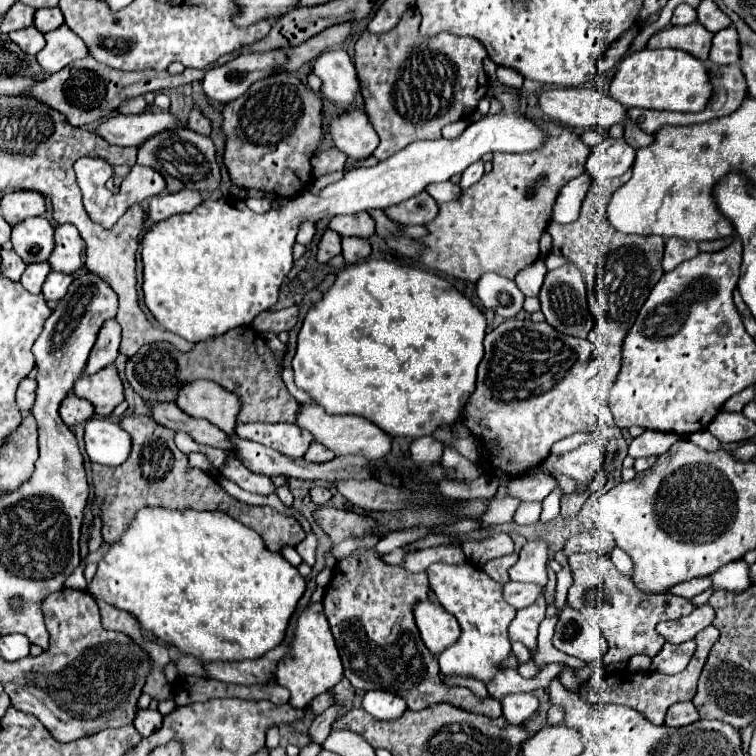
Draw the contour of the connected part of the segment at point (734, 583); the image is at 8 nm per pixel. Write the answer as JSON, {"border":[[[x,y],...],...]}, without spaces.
{"border":[[[745,560],[729,562],[729,566],[721,566],[721,570],[711,574],[715,590],[747,590],[753,586],[749,578],[749,566]]]}

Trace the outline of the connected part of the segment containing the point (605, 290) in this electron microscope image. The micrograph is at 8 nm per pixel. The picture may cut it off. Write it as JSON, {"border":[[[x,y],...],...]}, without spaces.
{"border":[[[625,172],[621,178],[611,178],[607,182],[593,182],[583,206],[581,214],[571,224],[555,224],[551,222],[547,232],[553,236],[553,248],[557,256],[569,258],[585,276],[587,280],[587,298],[589,298],[589,310],[597,324],[589,332],[589,340],[593,342],[595,350],[590,363],[583,366],[575,366],[575,394],[580,400],[602,399],[601,403],[609,403],[609,392],[621,372],[623,366],[623,340],[633,326],[645,298],[649,296],[649,290],[659,282],[663,276],[663,268],[659,268],[659,262],[663,258],[665,240],[661,236],[635,236],[635,234],[621,234],[617,232],[605,214],[605,208],[609,204],[611,194],[621,188],[631,178],[631,172]]]}

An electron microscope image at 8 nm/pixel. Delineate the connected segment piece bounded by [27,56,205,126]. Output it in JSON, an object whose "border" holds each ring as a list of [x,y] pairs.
{"border":[[[87,56],[83,60],[71,62],[57,74],[51,74],[47,80],[37,82],[31,90],[27,90],[27,94],[35,96],[37,100],[41,100],[43,104],[47,104],[55,110],[61,110],[73,126],[87,126],[91,122],[101,120],[107,114],[115,112],[117,106],[121,106],[121,102],[125,102],[129,98],[143,96],[147,92],[157,92],[163,88],[175,88],[181,84],[189,84],[193,80],[201,80],[203,74],[205,74],[205,70],[185,70],[181,76],[171,76],[167,70],[121,72],[121,70],[113,70],[101,62],[95,62],[91,56]]]}

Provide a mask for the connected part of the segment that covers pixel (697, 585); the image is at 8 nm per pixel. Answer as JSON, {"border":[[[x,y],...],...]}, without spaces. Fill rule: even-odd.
{"border":[[[697,578],[697,580],[689,580],[689,582],[683,582],[683,584],[677,584],[677,586],[671,586],[669,592],[675,594],[675,596],[683,596],[683,598],[693,598],[697,594],[701,594],[703,590],[707,590],[711,586],[711,580],[709,578]]]}

